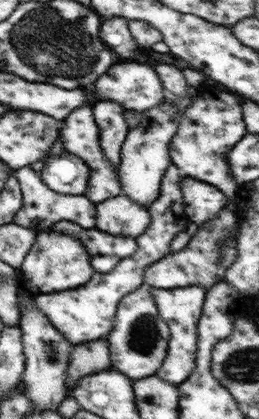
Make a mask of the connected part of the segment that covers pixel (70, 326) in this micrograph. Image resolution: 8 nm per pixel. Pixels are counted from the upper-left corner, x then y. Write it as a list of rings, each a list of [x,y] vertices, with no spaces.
[[[172,164],[165,170],[159,197],[147,206],[147,211],[151,215],[151,224],[141,236],[135,239],[139,244],[135,254],[119,261],[110,273],[96,273],[89,282],[77,289],[51,294],[41,293],[36,296],[35,305],[62,331],[63,337],[70,339],[76,345],[105,339],[107,334],[113,330],[116,312],[121,307],[122,299],[127,294],[134,293],[134,290],[143,284],[147,267],[170,253],[171,241],[177,236],[177,232],[183,230],[190,222],[189,217],[185,214],[183,195],[179,187],[180,180],[181,171],[177,166]]]

